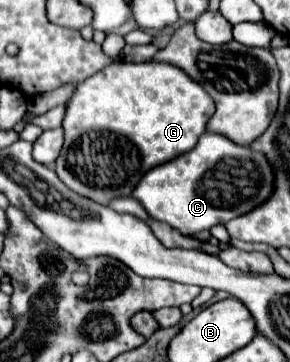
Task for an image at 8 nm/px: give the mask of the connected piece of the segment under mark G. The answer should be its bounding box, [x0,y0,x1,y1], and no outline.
[54,61,214,205]

